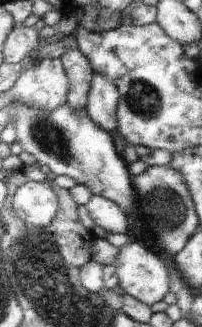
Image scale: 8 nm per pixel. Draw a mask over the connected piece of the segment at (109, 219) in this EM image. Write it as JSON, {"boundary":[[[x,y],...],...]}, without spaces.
{"boundary":[[[93,194],[93,197],[85,204],[91,219],[105,229],[108,233],[121,233],[129,235],[130,227],[123,210],[100,195]]]}

